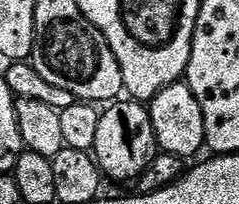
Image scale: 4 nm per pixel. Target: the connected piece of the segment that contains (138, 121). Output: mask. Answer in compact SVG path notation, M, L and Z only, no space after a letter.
M115 101L101 111L100 129L96 131L96 144L92 153L109 181L111 178L114 182L133 183L148 168L148 164L152 164L160 151L149 109L141 102L122 101Z

